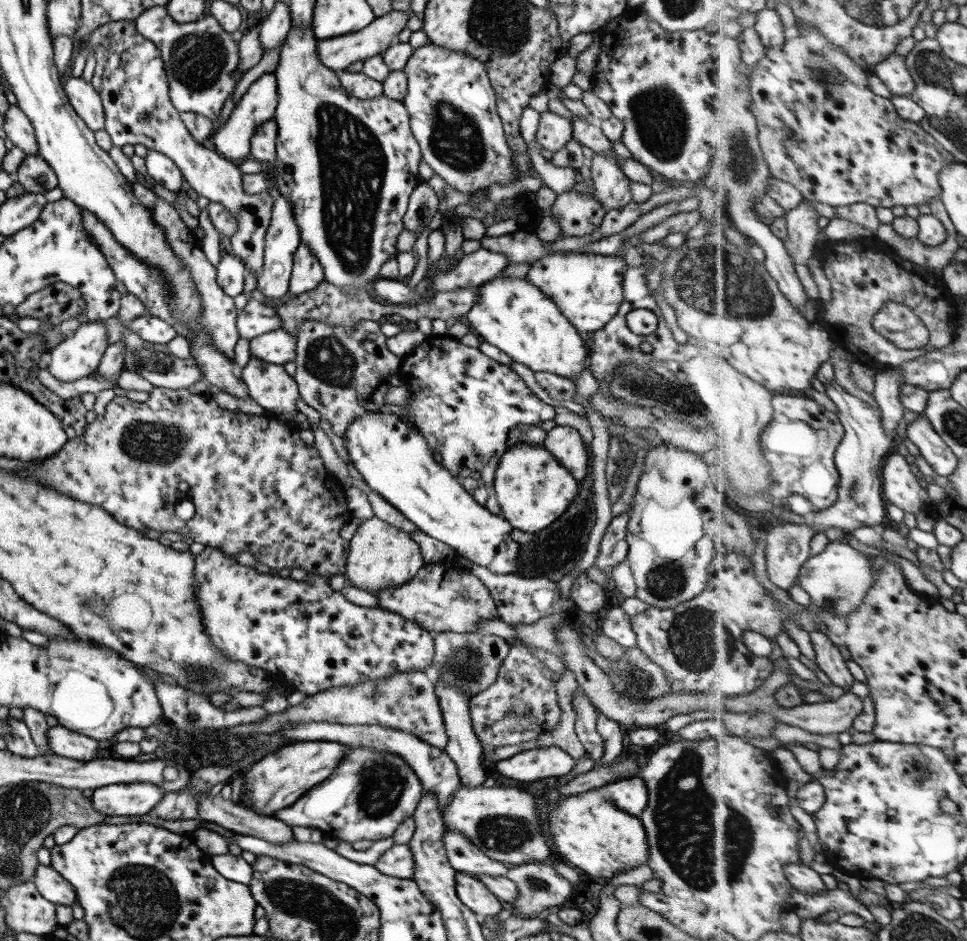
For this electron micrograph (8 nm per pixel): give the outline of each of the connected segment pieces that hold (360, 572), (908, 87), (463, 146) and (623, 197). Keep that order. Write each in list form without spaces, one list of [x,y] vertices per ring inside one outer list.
[[[380,518],[363,519],[349,544],[344,577],[348,584],[373,595],[384,588],[406,584],[425,565],[419,544],[411,535]]]
[[[897,52],[876,66],[875,73],[890,88],[893,95],[914,96],[917,82],[909,69],[907,56]]]
[[[428,43],[414,49],[402,68],[408,77],[403,103],[409,112],[410,128],[421,148],[421,156],[434,171],[454,189],[464,194],[474,194],[494,184],[514,184],[522,176],[512,169],[512,151],[506,142],[502,120],[497,110],[497,100],[484,63],[472,55],[450,51],[446,47]]]
[[[614,151],[592,156],[590,177],[594,188],[592,196],[606,210],[622,208],[633,202],[631,180],[618,165]]]

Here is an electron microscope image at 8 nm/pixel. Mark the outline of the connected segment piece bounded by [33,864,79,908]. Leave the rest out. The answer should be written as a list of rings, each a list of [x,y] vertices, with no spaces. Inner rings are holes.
[[[39,864],[33,878],[38,892],[52,904],[62,904],[72,908],[74,904],[79,903],[74,885],[60,876],[52,866]]]

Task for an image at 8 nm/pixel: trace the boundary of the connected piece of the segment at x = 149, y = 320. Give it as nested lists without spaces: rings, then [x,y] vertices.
[[[150,314],[134,318],[126,325],[136,332],[142,340],[152,344],[160,344],[160,347],[167,346],[170,340],[179,336],[179,333],[170,324]]]

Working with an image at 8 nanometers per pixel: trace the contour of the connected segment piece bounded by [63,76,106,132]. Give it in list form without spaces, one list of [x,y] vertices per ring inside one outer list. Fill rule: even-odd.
[[[72,76],[64,82],[63,88],[68,102],[80,115],[80,118],[94,132],[104,129],[106,126],[105,112],[100,94],[93,84],[80,77]]]

